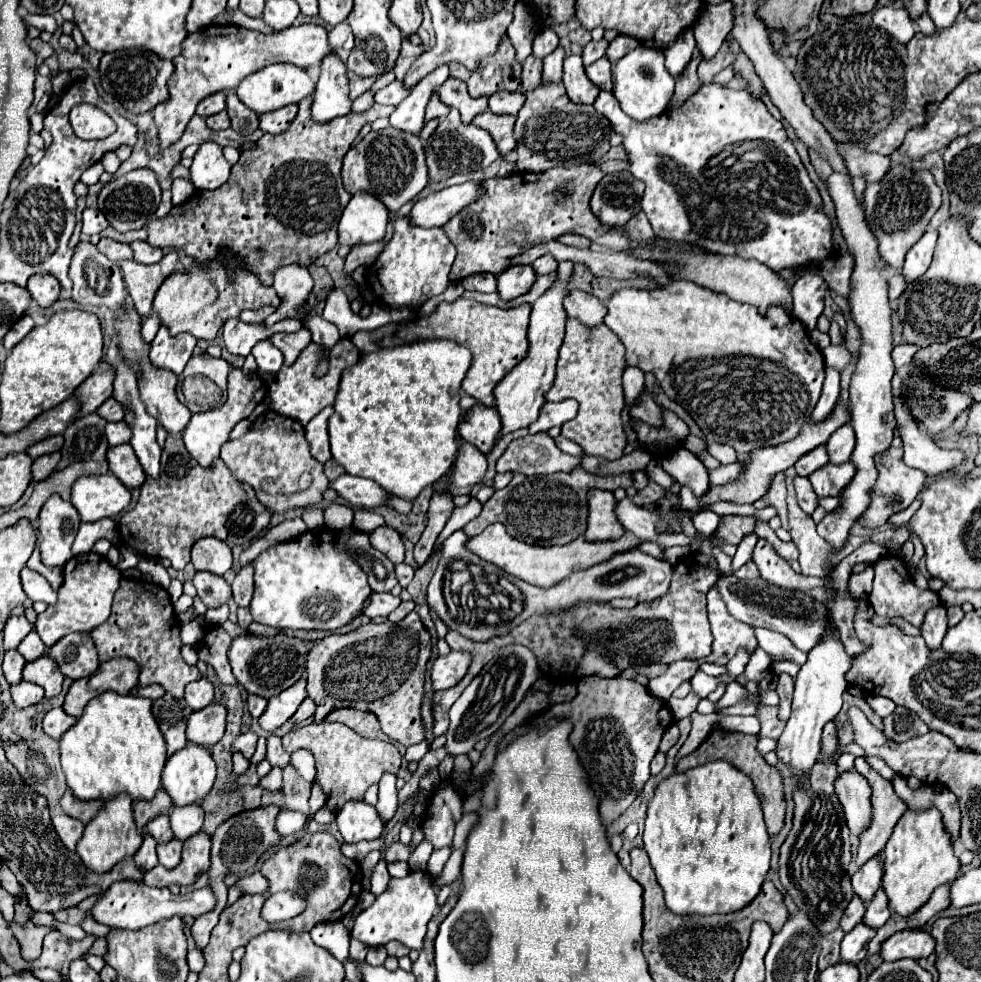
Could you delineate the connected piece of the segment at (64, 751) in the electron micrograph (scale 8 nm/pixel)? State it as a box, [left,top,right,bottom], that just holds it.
[61,692,165,800]

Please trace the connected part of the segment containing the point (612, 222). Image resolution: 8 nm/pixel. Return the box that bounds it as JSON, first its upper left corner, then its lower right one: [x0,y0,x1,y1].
[591,172,645,228]

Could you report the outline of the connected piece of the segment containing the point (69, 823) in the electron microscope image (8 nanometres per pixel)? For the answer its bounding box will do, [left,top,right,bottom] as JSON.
[51,814,85,852]

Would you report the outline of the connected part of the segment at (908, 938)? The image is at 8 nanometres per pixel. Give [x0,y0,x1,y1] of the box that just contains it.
[881,930,935,962]

